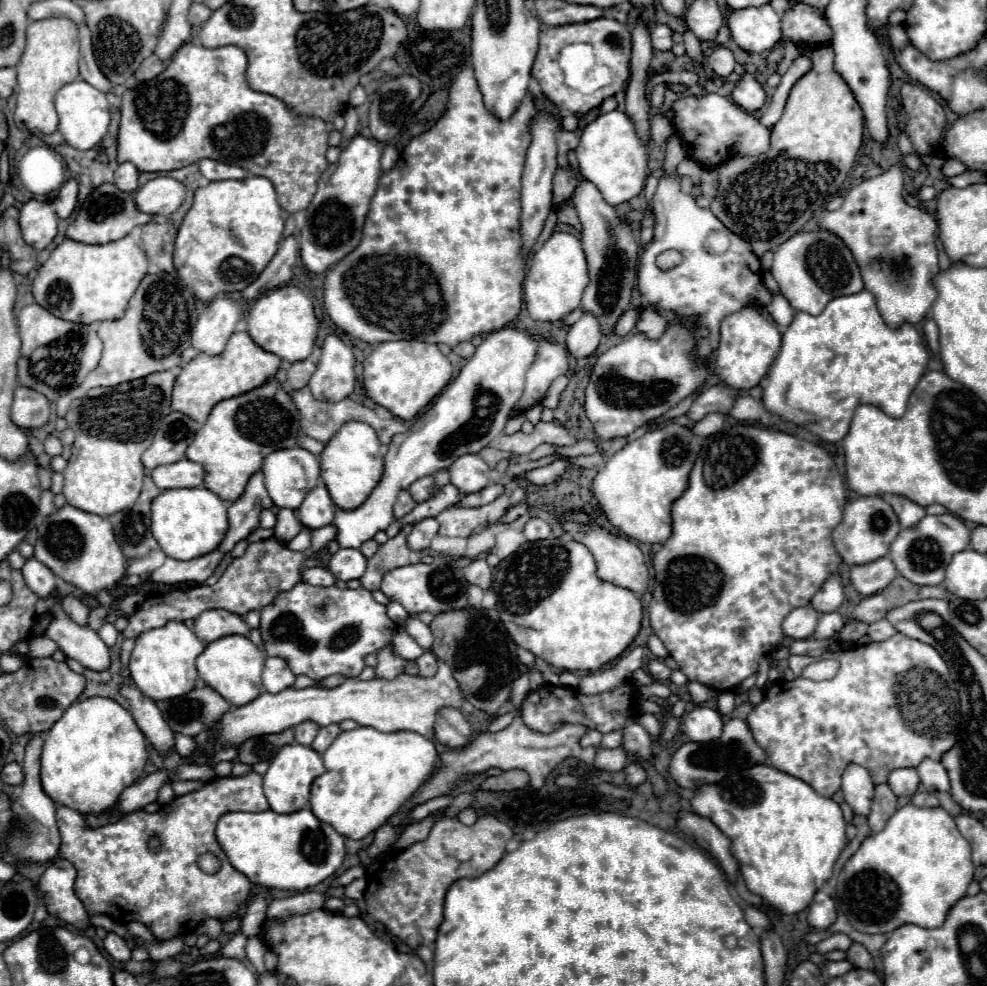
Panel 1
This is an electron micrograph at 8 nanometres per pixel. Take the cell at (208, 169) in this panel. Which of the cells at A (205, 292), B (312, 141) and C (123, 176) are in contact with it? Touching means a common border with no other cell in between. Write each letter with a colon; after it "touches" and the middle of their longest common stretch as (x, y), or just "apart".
A: touches (227, 179)
B: touches (224, 162)
C: apart

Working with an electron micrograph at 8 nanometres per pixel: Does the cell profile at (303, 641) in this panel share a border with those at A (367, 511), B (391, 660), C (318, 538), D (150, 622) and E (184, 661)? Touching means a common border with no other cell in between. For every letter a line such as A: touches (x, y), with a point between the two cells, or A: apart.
A: apart
B: touches (381, 647)
C: apart
D: touches (277, 594)
E: apart

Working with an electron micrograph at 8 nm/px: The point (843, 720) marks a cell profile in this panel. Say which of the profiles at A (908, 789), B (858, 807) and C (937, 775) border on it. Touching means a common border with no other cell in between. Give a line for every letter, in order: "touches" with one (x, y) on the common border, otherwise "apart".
A: touches (898, 768)
B: touches (861, 766)
C: touches (929, 758)

